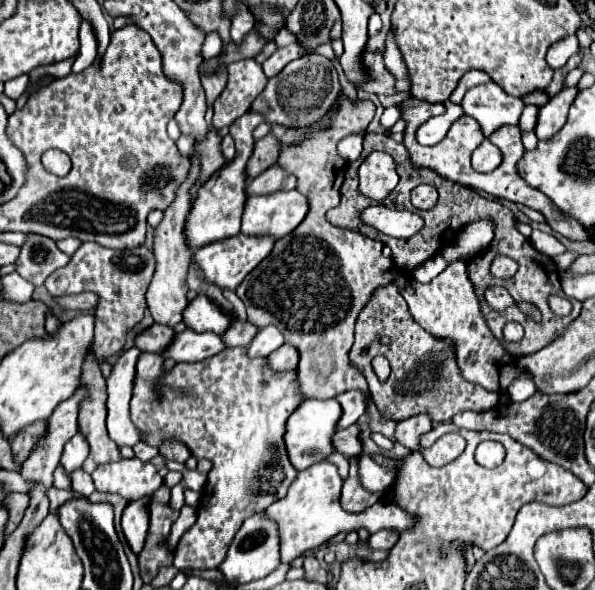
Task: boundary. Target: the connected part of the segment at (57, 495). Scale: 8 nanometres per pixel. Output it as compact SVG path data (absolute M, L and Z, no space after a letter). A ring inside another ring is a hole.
M49 488L45 494L47 494L49 504L51 504L51 506L49 506L49 512L53 512L53 514L57 514L57 508L59 508L61 504L65 504L65 502L71 500L71 498L77 498L73 490L57 490L57 488Z

